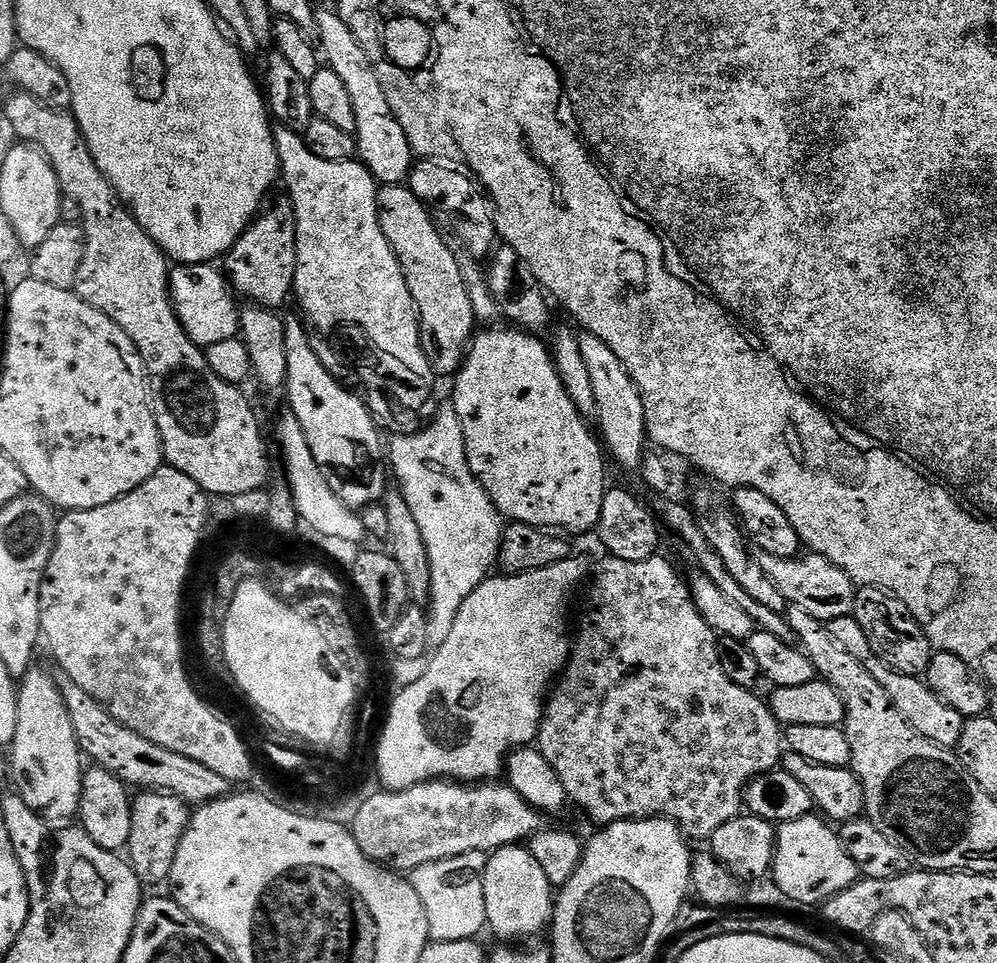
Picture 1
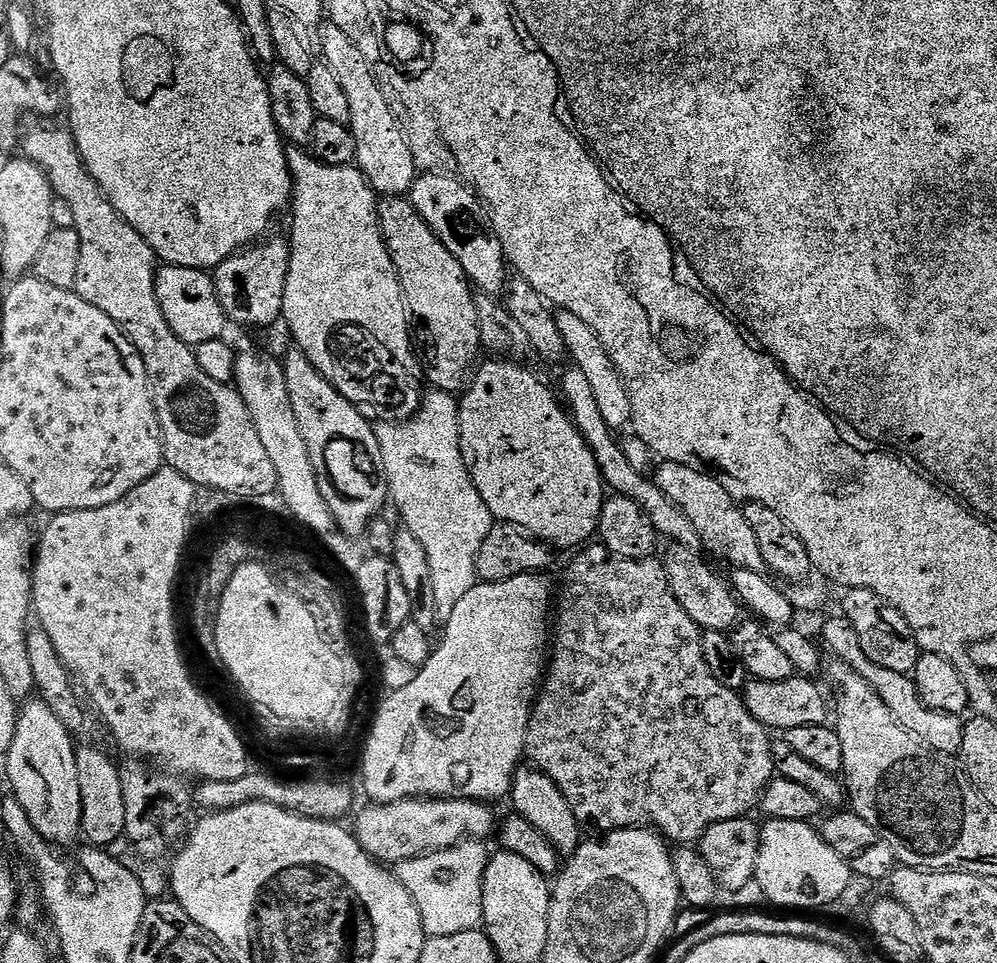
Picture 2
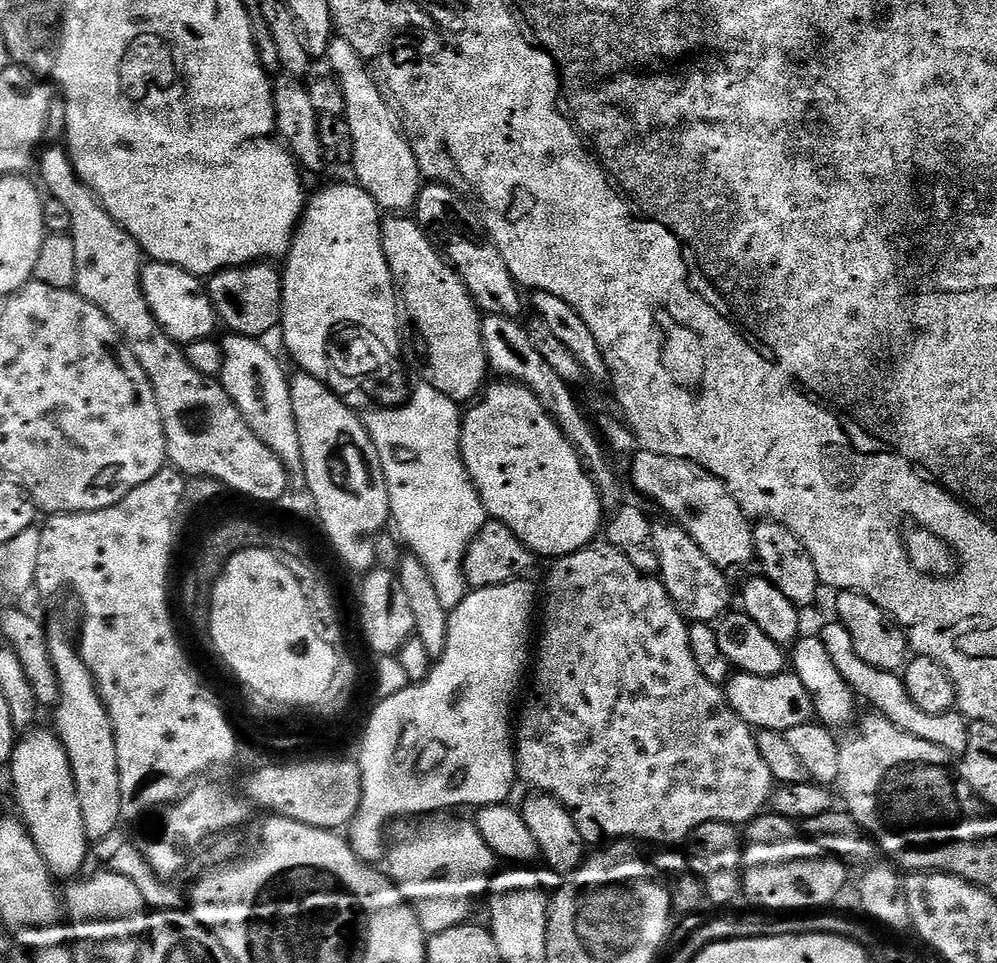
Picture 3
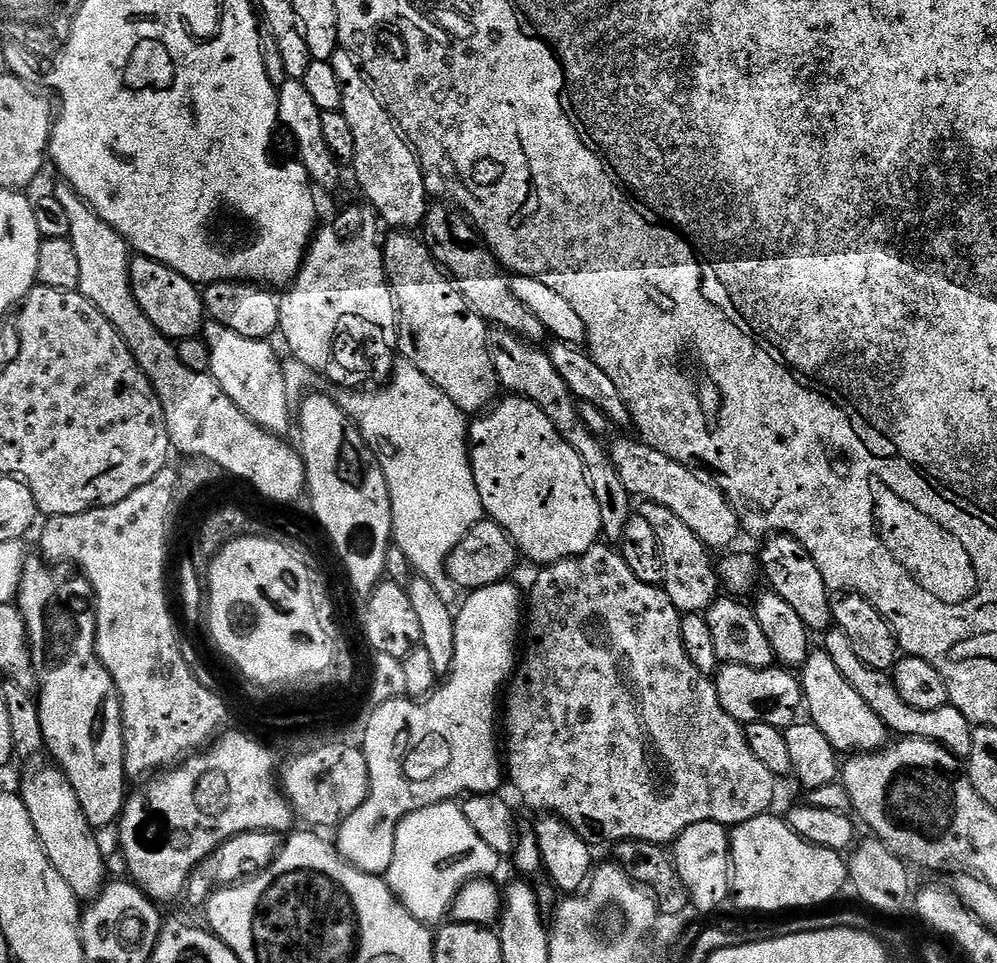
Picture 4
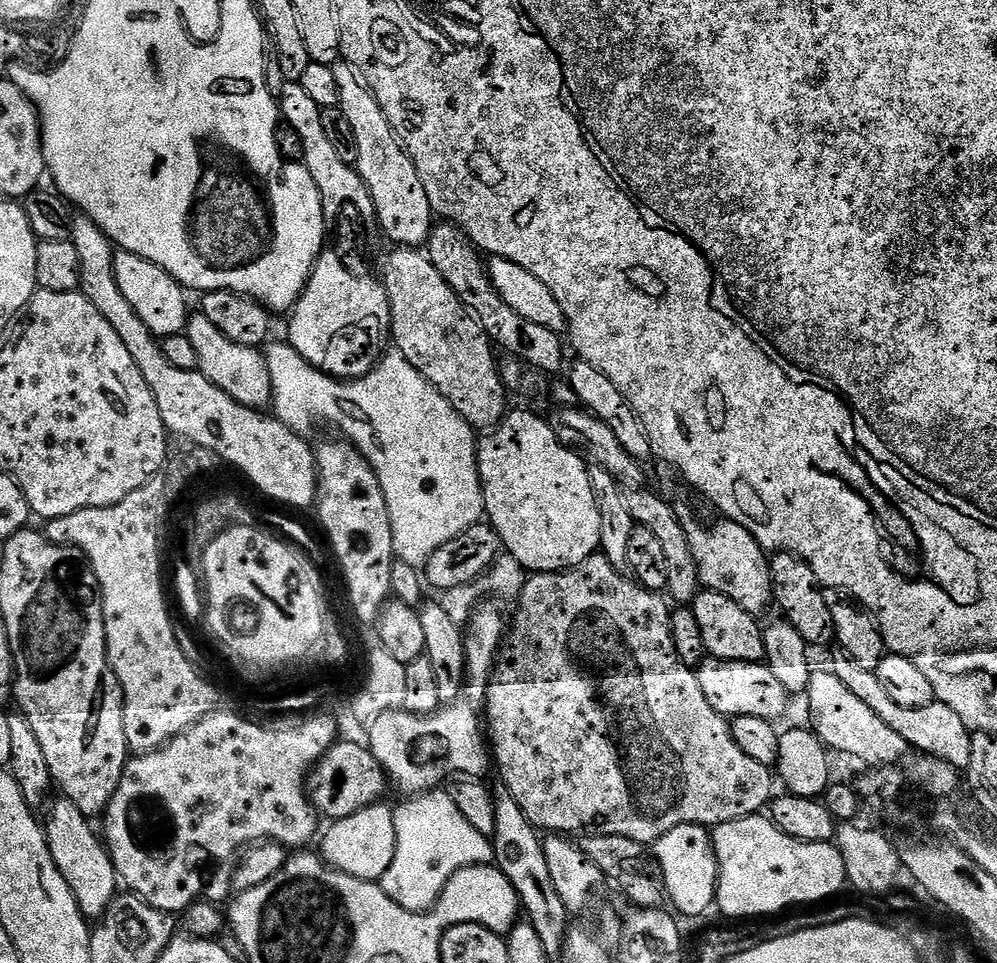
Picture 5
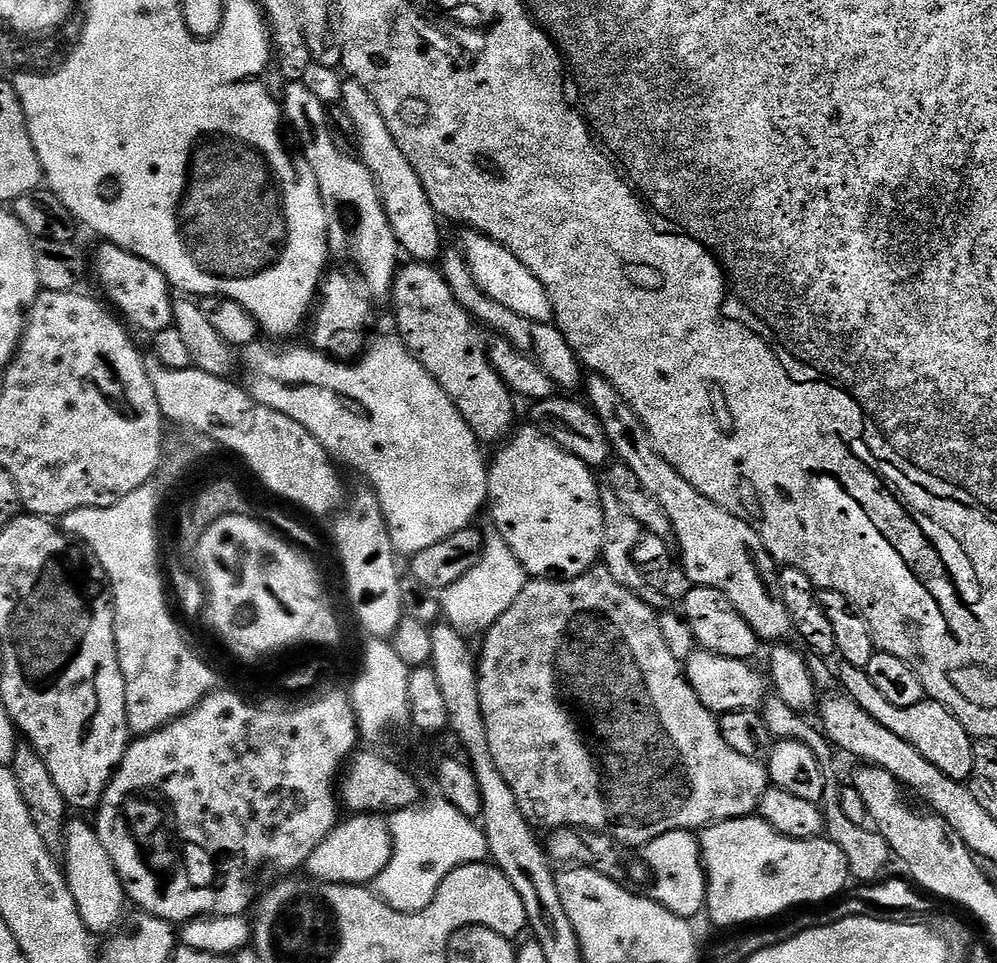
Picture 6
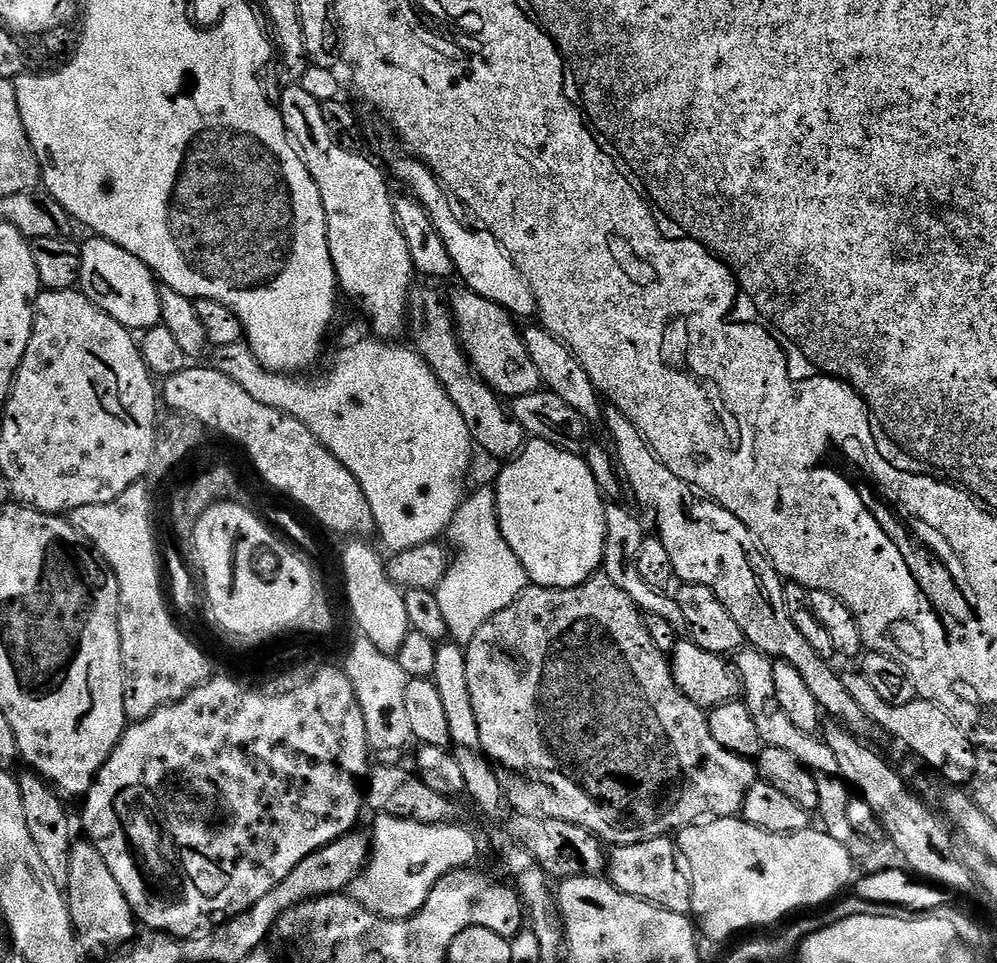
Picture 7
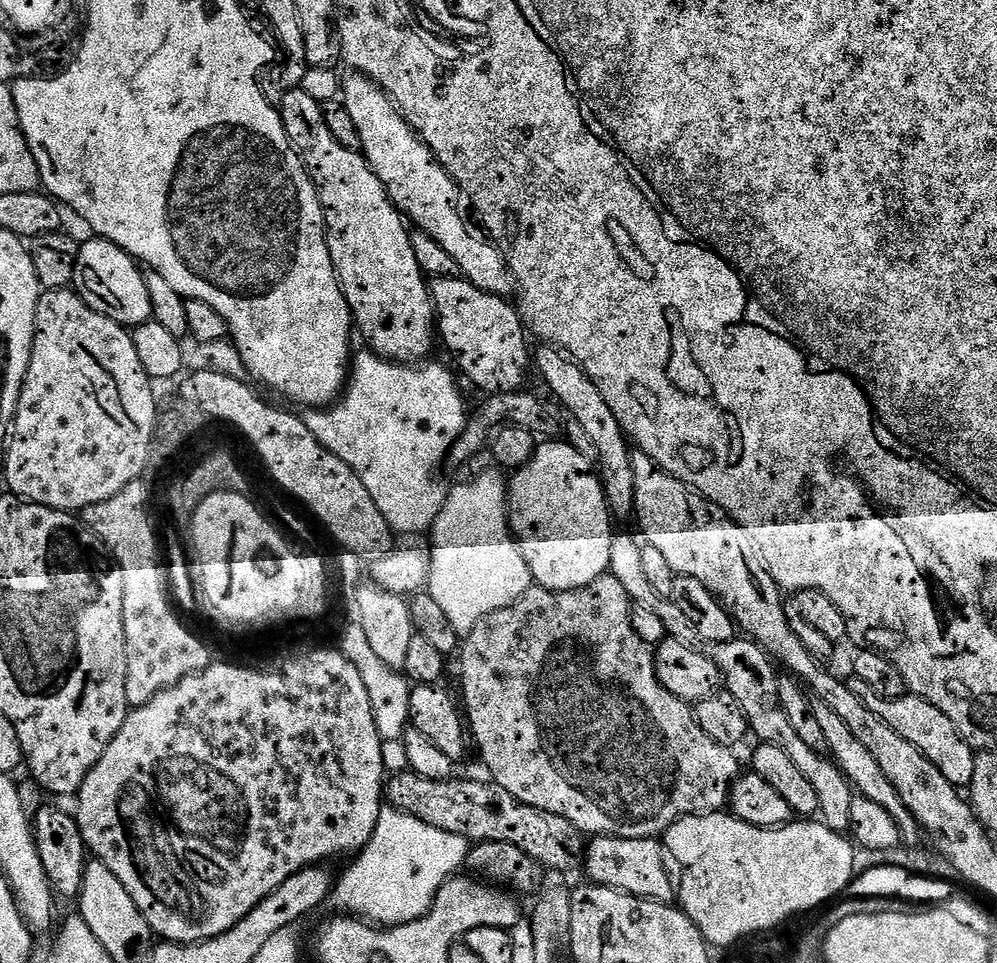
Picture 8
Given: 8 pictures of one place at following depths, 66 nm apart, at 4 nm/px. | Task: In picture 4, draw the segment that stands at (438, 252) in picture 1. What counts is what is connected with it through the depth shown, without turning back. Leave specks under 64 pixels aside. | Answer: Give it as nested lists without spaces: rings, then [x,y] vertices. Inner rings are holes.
[[[408,230],[387,234],[388,241],[385,239],[382,244],[384,269],[396,297],[399,355],[418,366],[458,410],[465,414],[483,413],[502,388],[488,349],[490,325],[474,314],[456,281],[437,264],[419,235]]]

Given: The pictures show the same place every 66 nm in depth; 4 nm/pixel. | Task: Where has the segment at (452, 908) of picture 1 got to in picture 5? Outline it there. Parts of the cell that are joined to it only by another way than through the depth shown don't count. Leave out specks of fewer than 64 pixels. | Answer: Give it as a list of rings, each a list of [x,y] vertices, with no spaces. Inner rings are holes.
[[[448,790],[422,792],[403,802],[394,812],[394,862],[378,883],[398,906],[411,912],[427,912],[455,872],[475,864],[492,864],[494,845],[463,817]]]

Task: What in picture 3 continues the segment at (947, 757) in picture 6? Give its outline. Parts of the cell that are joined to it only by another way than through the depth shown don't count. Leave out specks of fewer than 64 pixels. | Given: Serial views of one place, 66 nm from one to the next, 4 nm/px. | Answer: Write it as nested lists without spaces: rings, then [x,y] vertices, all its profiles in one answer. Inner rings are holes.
[[[839,622],[831,623],[824,629],[819,629],[818,635],[822,646],[826,646],[826,654],[830,654],[830,662],[834,662],[838,674],[842,674],[842,678],[851,686],[853,693],[863,703],[865,700],[872,707],[869,709],[873,713],[885,716],[890,722],[894,722],[894,726],[906,730],[906,734],[914,734],[914,738],[922,738],[922,742],[934,742],[934,746],[938,746],[953,758],[963,756],[966,750],[969,717],[956,710],[946,714],[926,714],[926,710],[922,710],[914,703],[914,698],[910,698],[904,685],[903,675],[878,670],[878,666],[870,666],[870,662],[858,658],[858,650],[854,650],[850,630],[846,630],[846,626],[842,626]]]

